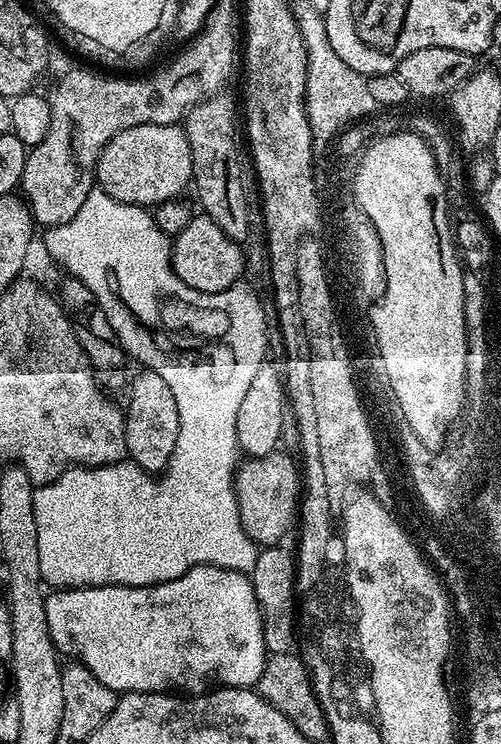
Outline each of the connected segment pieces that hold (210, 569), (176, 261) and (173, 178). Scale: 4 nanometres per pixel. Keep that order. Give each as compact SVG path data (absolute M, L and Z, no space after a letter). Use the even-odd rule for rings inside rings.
M196 565L186 570L181 577L161 584L146 586L145 588L131 588L121 584L111 584L101 588L74 588L71 590L52 590L45 595L44 609L46 610L46 626L52 639L52 644L61 653L68 652L72 644L81 661L88 665L88 669L96 675L107 688L113 688L117 694L130 692L159 692L167 689L168 680L180 680L184 676L184 664L196 676L205 676L208 680L230 688L252 688L262 678L266 649L264 646L264 621L266 619L262 605L256 599L256 585L245 573L232 572L230 569L219 568L216 565Z
M196 214L172 240L172 268L178 279L194 290L227 293L241 279L244 256L240 250L241 245L229 238L209 216Z
M179 123L174 124L143 124L130 126L100 150L100 157L96 160L94 180L97 185L110 198L123 204L138 204L141 206L159 206L172 201L184 192L184 187L189 187L192 178L191 150L187 142L187 134Z

